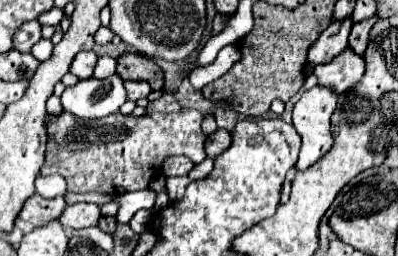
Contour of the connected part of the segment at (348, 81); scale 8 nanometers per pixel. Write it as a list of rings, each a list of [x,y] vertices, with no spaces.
[[[346,47],[332,61],[316,65],[314,75],[318,77],[320,85],[328,85],[336,93],[344,93],[346,89],[354,87],[362,79],[364,69],[366,65],[364,65],[362,55],[356,55],[350,47]]]

